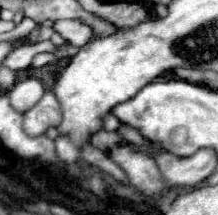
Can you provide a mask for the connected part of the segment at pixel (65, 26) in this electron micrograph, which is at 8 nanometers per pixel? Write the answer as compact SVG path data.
M62 19L62 21L56 21L54 23L54 31L60 33L68 43L76 45L76 47L82 47L86 45L90 39L92 39L92 33L90 33L90 27L82 21L72 21L72 19Z

